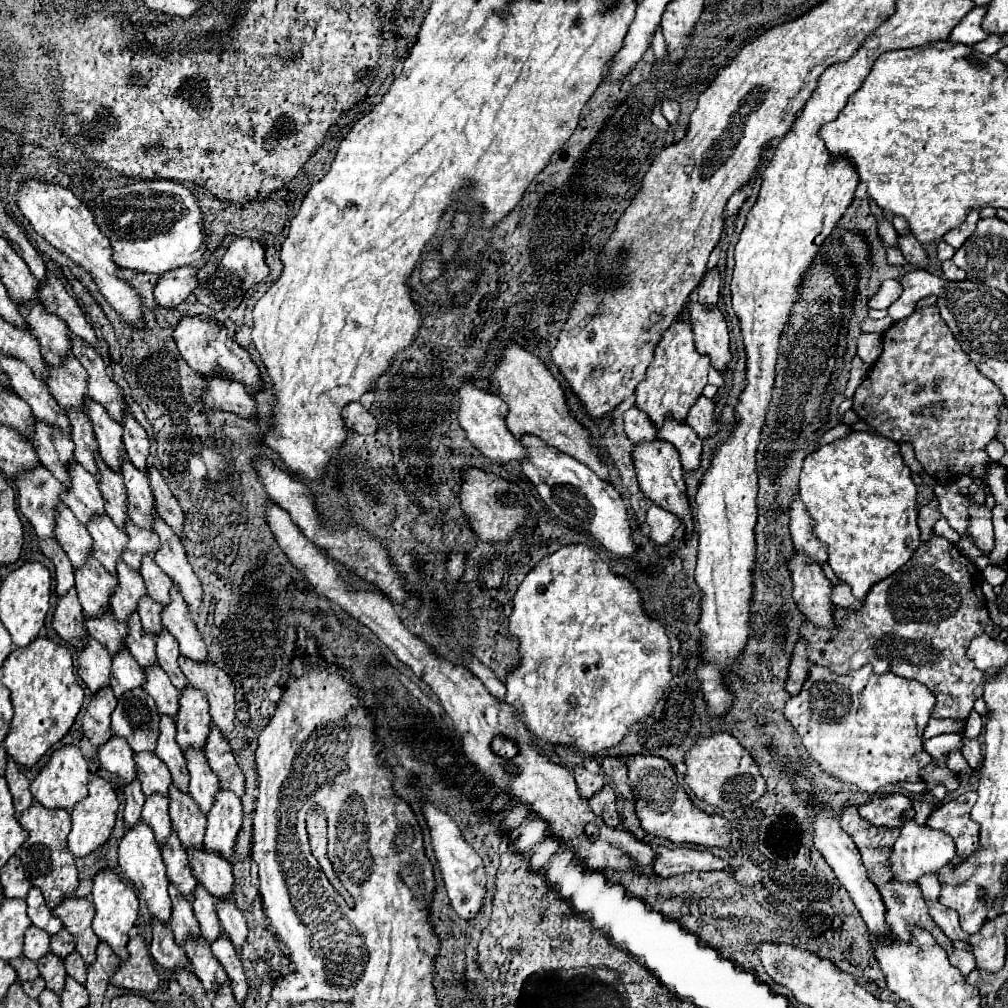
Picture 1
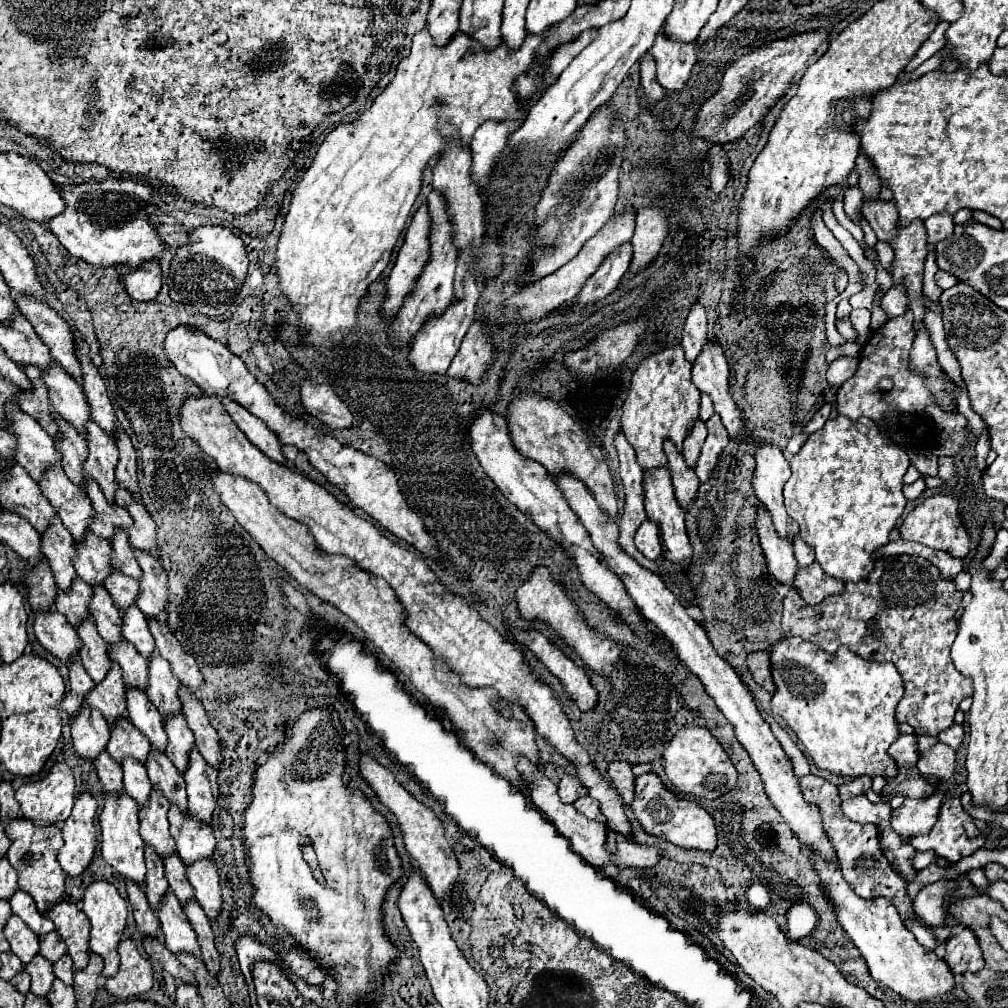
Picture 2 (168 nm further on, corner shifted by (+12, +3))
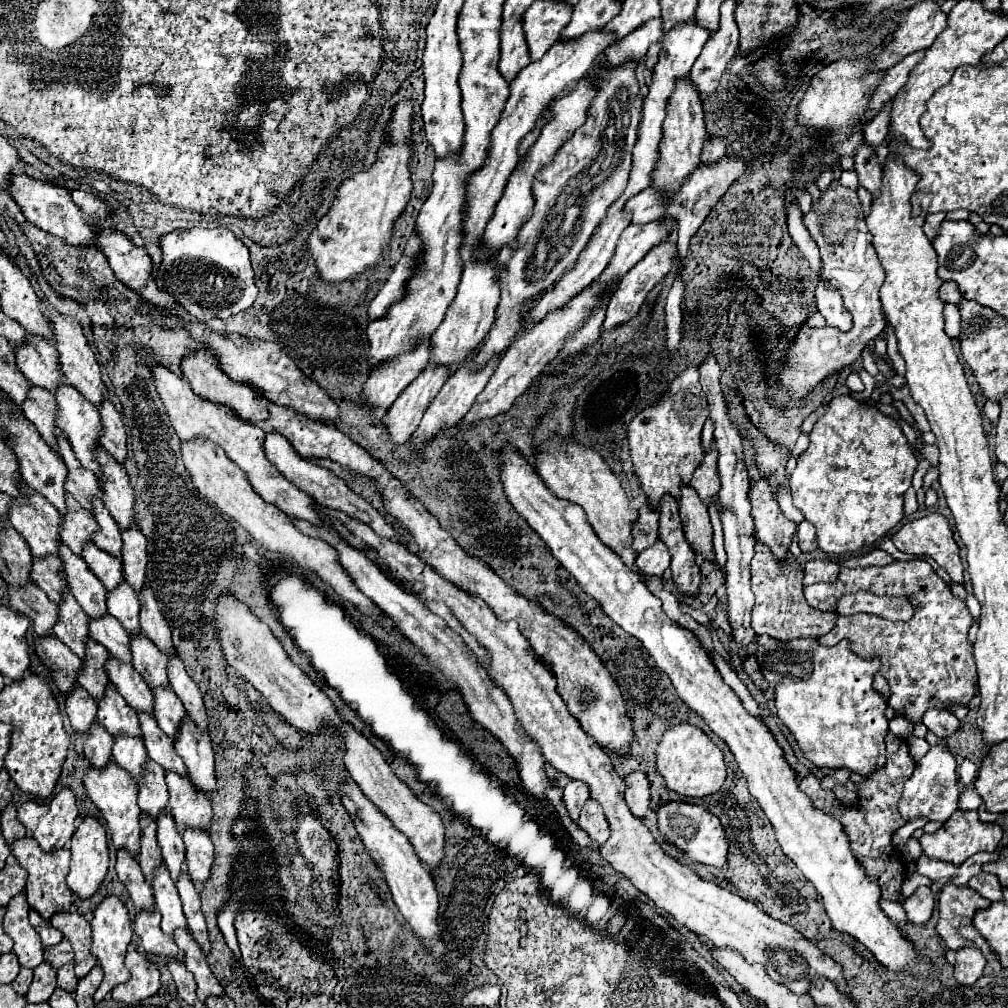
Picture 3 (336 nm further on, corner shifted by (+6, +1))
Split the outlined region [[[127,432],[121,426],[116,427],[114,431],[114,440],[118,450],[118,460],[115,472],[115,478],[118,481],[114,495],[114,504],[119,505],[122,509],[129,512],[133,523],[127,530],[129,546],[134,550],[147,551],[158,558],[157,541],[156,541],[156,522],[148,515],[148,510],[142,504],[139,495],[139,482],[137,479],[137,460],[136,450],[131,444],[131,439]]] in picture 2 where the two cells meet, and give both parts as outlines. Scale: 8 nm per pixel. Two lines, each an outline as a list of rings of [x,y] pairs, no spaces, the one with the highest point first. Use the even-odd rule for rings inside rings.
[[[121,426],[114,431],[114,440],[118,450],[118,460],[115,478],[118,484],[125,486],[135,497],[140,498],[139,482],[137,479],[136,450],[131,444],[131,439]]]
[[[117,485],[114,504],[129,512],[133,523],[127,530],[129,546],[134,550],[147,551],[158,558],[156,522],[148,515],[148,510],[140,498],[135,497],[125,486]]]

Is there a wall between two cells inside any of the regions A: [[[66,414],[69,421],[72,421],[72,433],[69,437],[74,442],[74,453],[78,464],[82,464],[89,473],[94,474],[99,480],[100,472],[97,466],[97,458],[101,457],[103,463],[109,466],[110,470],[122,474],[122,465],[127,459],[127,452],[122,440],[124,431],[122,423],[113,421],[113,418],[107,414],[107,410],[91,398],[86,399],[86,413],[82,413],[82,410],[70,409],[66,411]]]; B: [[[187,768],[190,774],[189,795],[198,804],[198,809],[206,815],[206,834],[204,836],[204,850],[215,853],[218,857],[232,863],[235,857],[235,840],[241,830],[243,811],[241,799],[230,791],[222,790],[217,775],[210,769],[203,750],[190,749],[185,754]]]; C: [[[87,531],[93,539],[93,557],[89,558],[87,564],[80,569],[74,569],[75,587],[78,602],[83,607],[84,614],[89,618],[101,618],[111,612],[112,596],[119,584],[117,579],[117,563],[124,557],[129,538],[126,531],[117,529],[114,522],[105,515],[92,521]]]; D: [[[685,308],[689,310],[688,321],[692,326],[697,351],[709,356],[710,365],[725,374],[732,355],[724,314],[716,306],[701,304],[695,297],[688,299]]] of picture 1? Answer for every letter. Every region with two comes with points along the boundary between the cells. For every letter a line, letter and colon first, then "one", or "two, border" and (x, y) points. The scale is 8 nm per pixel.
A: two, border (86, 413), (94, 435), (100, 456)
B: two, border (221, 789), (216, 795), (215, 803), (205, 814)
C: two, border (93, 557), (111, 574), (115, 575)
D: one

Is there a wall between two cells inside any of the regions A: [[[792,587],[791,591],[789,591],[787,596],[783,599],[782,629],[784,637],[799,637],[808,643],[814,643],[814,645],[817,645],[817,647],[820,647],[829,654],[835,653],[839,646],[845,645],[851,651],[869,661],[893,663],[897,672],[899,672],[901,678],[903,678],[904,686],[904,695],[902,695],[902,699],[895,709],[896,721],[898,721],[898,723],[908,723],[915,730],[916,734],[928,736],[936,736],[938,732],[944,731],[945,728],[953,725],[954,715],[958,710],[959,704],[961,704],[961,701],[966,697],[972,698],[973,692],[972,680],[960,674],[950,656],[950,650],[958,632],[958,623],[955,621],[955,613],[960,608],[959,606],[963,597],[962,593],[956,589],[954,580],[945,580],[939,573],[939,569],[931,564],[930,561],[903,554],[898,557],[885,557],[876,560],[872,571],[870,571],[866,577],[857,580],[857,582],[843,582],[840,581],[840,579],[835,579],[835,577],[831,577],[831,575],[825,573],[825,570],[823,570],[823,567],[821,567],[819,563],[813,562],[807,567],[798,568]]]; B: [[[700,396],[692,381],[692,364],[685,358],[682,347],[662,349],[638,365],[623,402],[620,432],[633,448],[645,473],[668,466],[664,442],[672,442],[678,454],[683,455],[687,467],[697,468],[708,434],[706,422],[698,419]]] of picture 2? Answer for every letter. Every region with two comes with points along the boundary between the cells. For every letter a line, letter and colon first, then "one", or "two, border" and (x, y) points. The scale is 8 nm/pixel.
A: two, border (844, 582), (843, 590), (825, 596), (816, 605), (809, 605), (805, 602), (793, 587)
B: two, border (697, 418), (692, 429), (683, 440), (682, 454)

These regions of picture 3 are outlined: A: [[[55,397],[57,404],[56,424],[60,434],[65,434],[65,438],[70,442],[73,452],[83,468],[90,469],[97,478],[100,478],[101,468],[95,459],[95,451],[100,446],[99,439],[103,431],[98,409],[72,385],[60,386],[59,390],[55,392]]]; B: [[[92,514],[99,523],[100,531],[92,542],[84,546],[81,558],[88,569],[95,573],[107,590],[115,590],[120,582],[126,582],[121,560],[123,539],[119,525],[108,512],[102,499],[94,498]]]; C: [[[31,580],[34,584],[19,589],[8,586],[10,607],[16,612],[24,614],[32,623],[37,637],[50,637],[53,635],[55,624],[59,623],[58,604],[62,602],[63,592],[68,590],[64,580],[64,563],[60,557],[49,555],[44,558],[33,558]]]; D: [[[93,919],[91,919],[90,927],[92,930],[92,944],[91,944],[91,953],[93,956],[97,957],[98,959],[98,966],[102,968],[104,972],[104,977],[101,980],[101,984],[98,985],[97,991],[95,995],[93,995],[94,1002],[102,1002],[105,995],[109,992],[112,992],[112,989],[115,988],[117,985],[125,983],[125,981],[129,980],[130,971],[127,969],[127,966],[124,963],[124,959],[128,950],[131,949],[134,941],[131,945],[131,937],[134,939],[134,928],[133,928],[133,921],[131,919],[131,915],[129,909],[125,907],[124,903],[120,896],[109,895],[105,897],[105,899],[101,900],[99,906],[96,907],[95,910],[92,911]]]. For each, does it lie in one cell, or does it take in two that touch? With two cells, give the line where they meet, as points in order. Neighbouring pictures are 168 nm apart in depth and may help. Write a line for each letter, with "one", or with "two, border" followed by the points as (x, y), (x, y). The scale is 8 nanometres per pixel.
A: one
B: two, border (92, 542), (107, 553), (120, 559)
C: two, border (34, 584), (46, 594), (57, 604)
D: one

